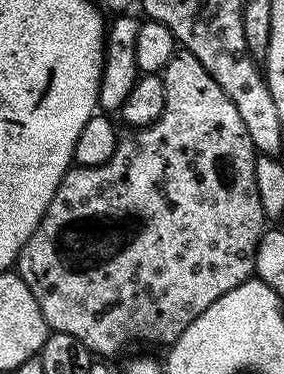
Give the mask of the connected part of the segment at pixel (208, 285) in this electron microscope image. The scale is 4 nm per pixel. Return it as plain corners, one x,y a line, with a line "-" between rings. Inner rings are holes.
184,49
178,50
167,64
163,78
165,108
160,117
150,127
138,127
125,133
129,135
122,134
111,161
94,167
74,166
70,169
61,179
59,189
55,189
55,197
51,197
51,205
47,205
47,213
43,213
35,233
31,233
27,245
23,245
17,254
16,274
20,275
27,289
31,289
31,297
35,297
35,305
39,305
43,313
46,328
50,332
67,333
83,341
86,349
97,357
117,355
136,339
141,343
173,344
185,332
187,325
215,305
223,293
231,293
231,289
254,278
255,253
261,234
267,230
263,205
259,205
259,189
255,185
255,165
259,155
254,151
251,136
239,117
239,109
231,105
231,97
227,97
227,93
219,89
215,77
211,77
211,73
199,65
199,57

